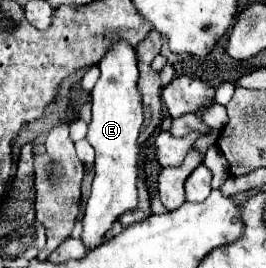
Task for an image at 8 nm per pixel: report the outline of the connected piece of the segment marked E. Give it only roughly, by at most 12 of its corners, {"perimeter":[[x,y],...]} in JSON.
{"perimeter":[[137,57],[99,61],[87,141],[95,179],[83,217],[93,249],[137,207],[143,107]]}

